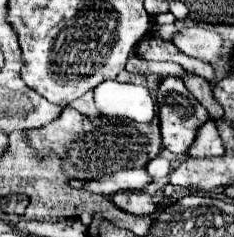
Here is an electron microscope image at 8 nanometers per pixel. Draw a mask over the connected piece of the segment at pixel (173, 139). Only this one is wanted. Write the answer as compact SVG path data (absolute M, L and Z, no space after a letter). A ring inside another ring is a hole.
M167 76L161 80L157 88L157 106L159 106L157 114L159 114L163 148L167 148L173 154L185 154L193 144L197 130L207 122L207 110L195 100L195 96L185 88L183 80L177 76Z

